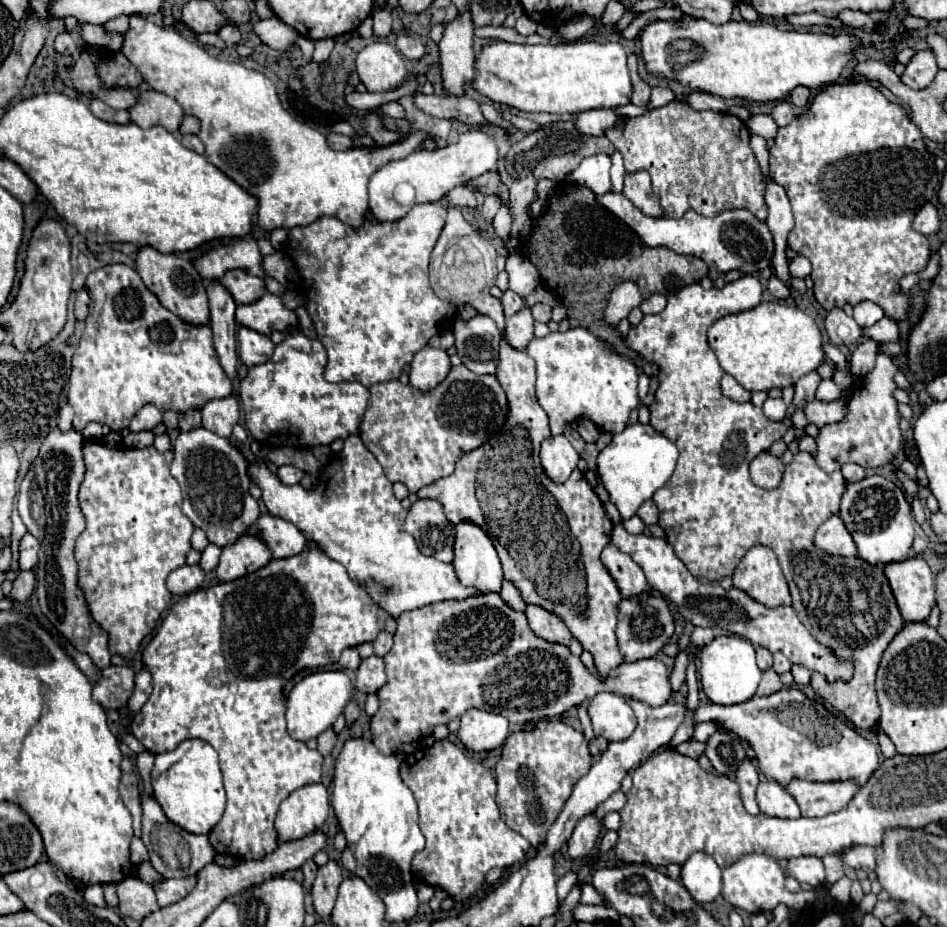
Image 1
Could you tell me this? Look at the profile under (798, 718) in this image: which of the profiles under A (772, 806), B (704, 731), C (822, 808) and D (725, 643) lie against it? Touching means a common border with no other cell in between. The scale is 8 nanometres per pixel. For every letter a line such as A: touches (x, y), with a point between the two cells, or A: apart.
A: touches (773, 780)
B: touches (707, 722)
C: touches (823, 782)
D: touches (730, 704)

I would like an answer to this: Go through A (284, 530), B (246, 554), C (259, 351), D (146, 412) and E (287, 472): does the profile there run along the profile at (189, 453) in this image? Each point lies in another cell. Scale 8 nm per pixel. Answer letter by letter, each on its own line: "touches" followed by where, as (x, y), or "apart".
A: touches (254, 523)
B: touches (236, 541)
C: apart
D: apart
E: apart

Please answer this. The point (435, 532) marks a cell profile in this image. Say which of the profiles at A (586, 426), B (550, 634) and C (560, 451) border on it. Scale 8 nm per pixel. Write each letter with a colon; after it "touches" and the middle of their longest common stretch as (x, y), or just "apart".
A: apart
B: apart
C: apart

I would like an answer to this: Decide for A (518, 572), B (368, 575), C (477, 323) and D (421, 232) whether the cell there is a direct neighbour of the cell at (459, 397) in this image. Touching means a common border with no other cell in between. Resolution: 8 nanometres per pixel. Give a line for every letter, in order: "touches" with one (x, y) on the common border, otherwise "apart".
A: touches (477, 446)
B: touches (375, 458)
C: touches (476, 372)
D: touches (383, 381)

